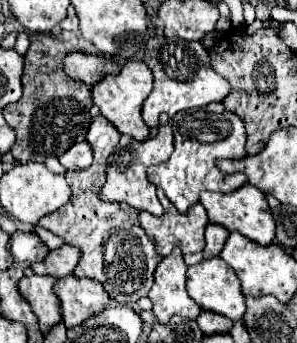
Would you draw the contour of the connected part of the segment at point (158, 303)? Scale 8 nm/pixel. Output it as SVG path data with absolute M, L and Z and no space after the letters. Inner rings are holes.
M182 252L168 254L154 272L154 286L148 294L152 300L154 316L160 324L166 324L174 314L182 318L196 318L202 310L186 292L186 264Z

